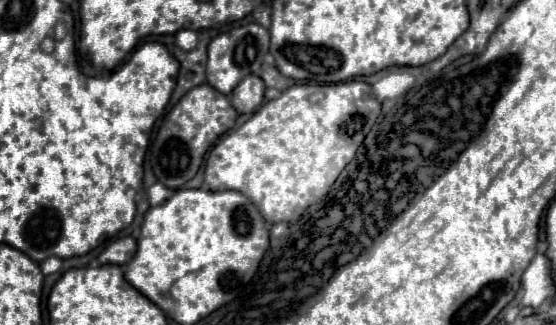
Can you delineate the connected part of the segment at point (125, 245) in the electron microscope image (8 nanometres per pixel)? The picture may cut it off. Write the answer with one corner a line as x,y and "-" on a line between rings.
122,236
116,238
114,242
110,242
102,254
98,256
100,264
118,264
118,266
126,266
130,262
130,256
134,256
134,244
136,240
130,236

